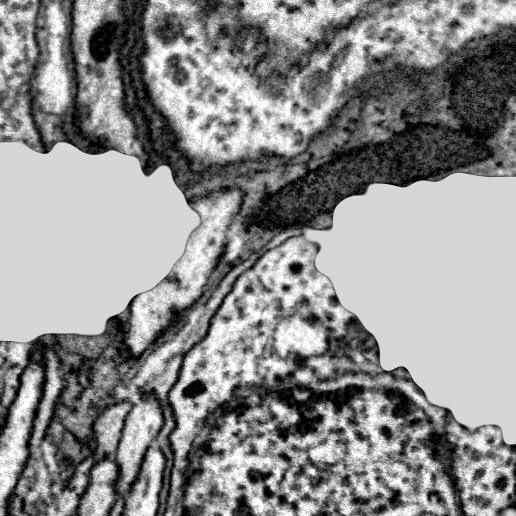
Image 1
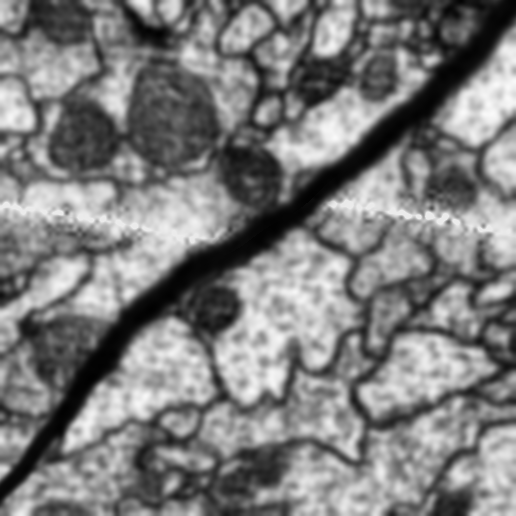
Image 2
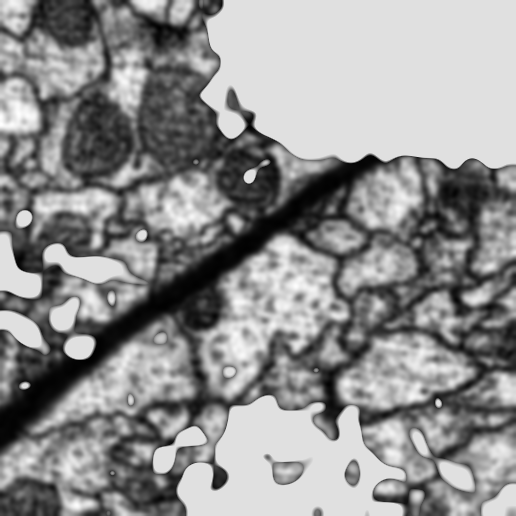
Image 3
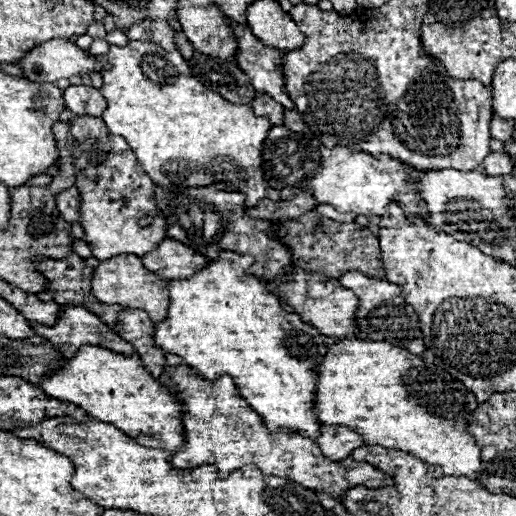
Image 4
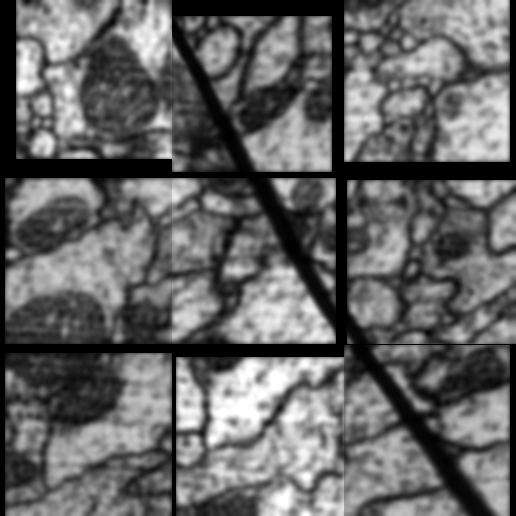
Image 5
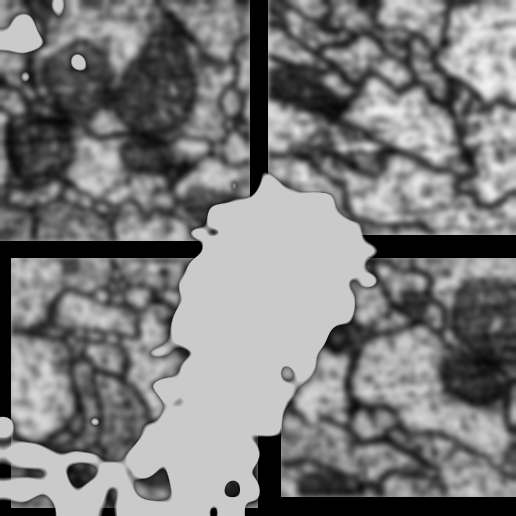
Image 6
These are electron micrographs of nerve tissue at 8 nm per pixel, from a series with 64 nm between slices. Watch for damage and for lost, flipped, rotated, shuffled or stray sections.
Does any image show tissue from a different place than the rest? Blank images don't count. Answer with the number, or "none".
1

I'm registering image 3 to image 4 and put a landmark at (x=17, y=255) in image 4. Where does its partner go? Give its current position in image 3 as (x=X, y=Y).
(x=487, y=239)

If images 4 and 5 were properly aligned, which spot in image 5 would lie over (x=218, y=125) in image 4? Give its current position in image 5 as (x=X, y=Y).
(x=264, y=153)

